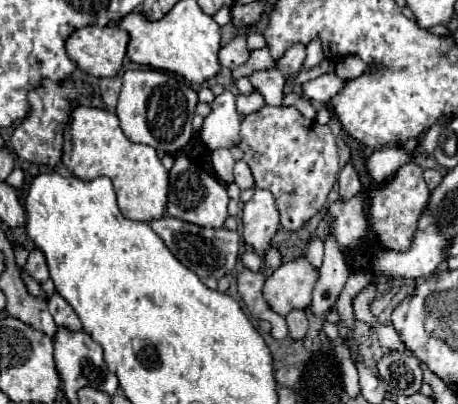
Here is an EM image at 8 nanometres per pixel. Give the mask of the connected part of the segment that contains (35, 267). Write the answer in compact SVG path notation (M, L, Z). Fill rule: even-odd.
M32 249L32 251L28 253L26 269L28 269L28 273L30 273L38 283L46 281L48 275L50 275L50 273L48 273L48 265L46 265L46 257L44 257L44 253L42 253L40 249Z

